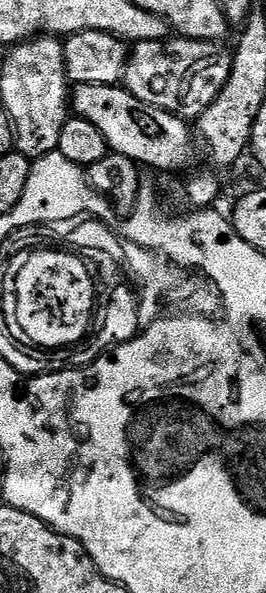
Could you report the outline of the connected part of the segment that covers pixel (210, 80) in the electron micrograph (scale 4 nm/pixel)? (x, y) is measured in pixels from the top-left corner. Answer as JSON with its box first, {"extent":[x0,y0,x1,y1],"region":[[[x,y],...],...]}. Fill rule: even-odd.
{"extent":[123,38,233,122],"region":[[[184,38],[136,41],[125,59],[123,86],[147,106],[167,110],[186,122],[196,121],[215,102],[231,74],[233,54],[225,46],[215,40]]]}

